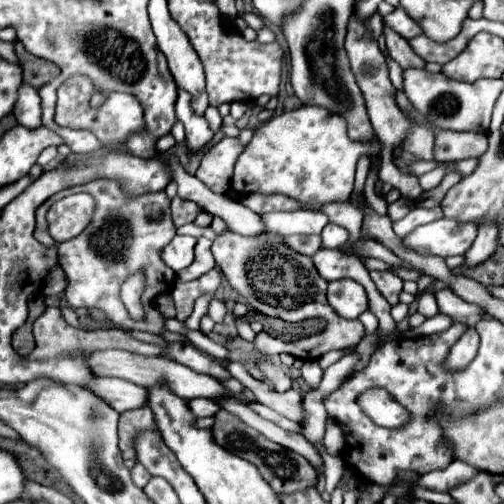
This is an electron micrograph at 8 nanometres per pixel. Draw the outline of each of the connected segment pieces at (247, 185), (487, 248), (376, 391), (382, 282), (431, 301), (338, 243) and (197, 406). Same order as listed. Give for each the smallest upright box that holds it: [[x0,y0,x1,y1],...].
[[232,105,380,209],[464,225,498,267],[358,387,408,429],[372,271,402,305],[418,293,438,317],[322,223,346,249],[188,399,220,417]]

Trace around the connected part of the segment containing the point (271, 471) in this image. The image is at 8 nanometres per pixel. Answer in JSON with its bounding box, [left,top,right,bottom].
[212,409,316,495]

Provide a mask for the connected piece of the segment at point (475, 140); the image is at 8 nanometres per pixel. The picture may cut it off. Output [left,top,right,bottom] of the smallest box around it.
[436,131,488,161]

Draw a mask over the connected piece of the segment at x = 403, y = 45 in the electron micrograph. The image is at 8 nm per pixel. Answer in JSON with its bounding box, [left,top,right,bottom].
[384,23,424,69]

